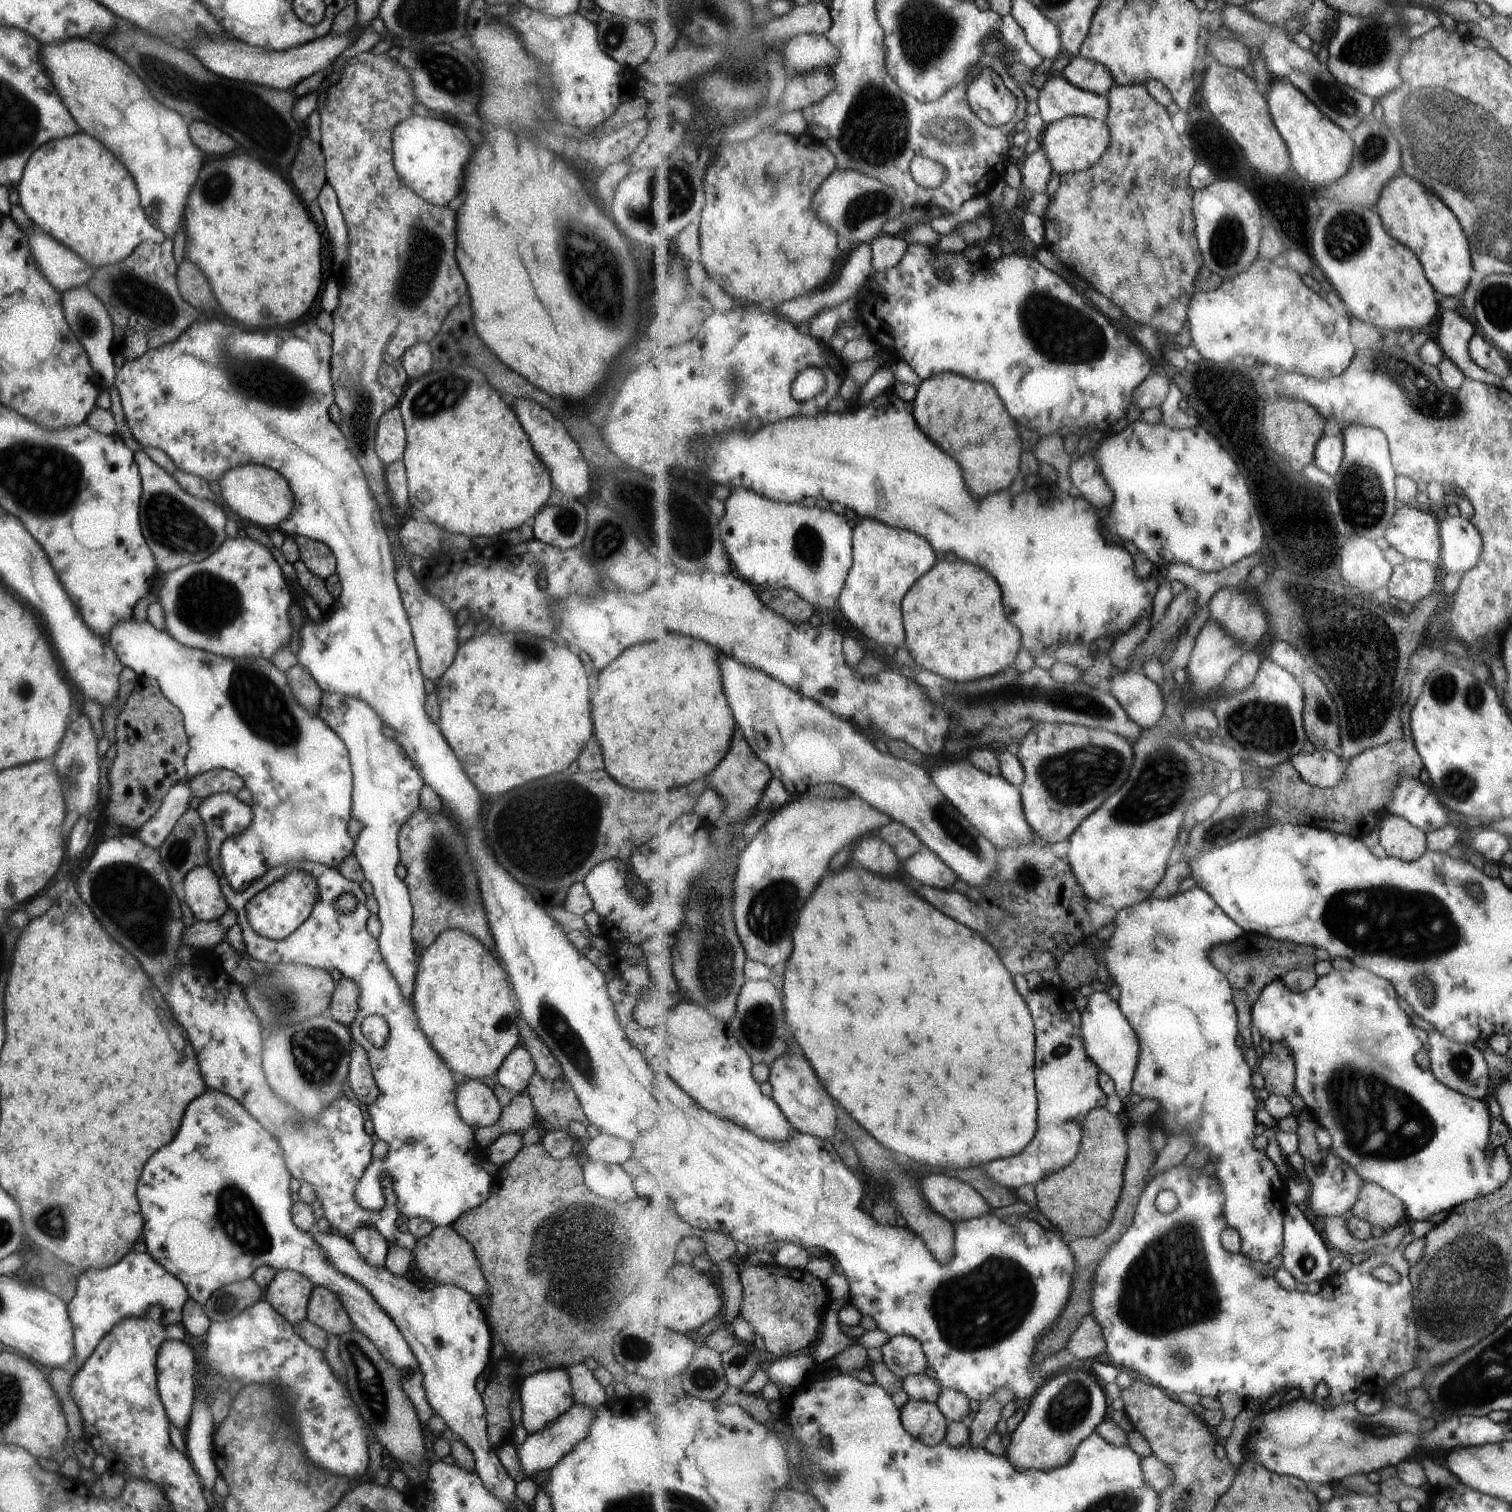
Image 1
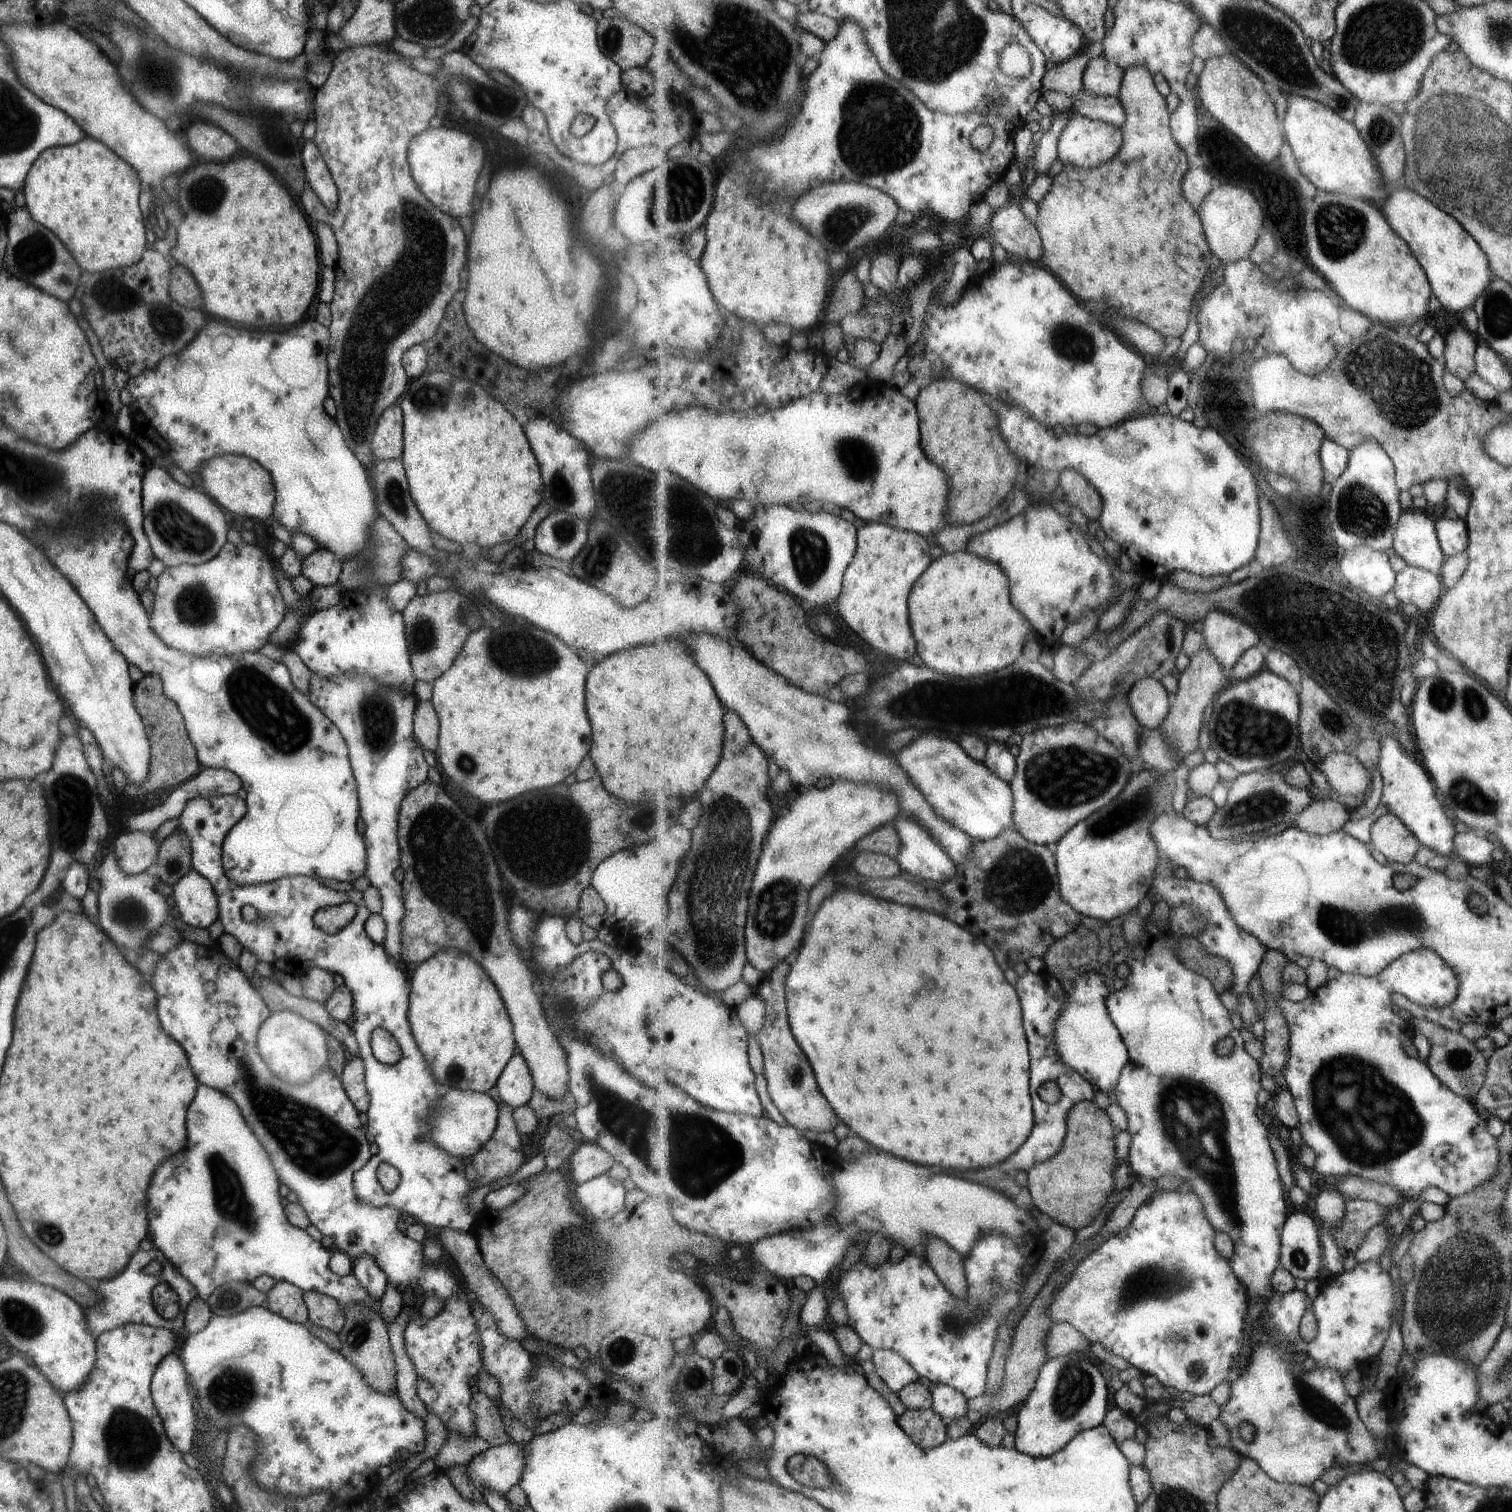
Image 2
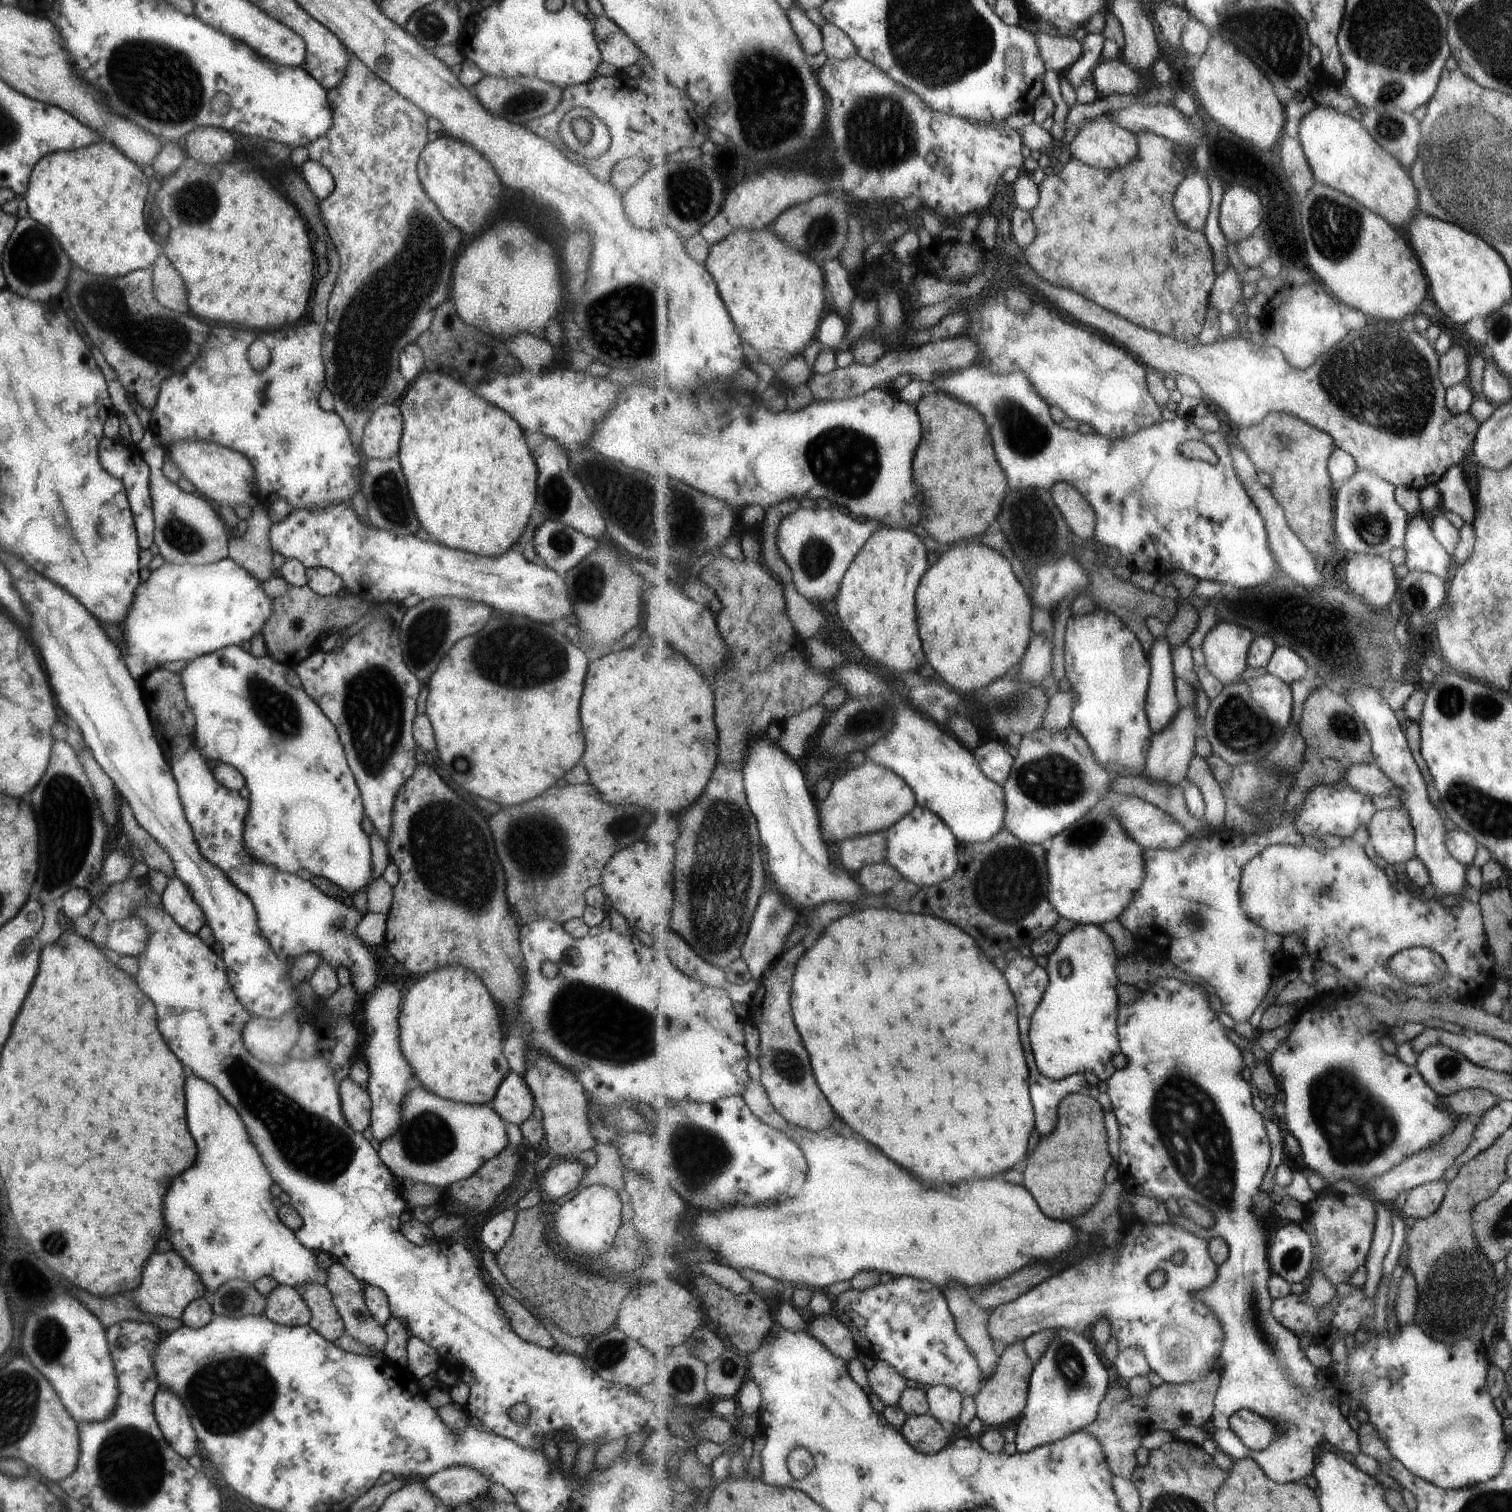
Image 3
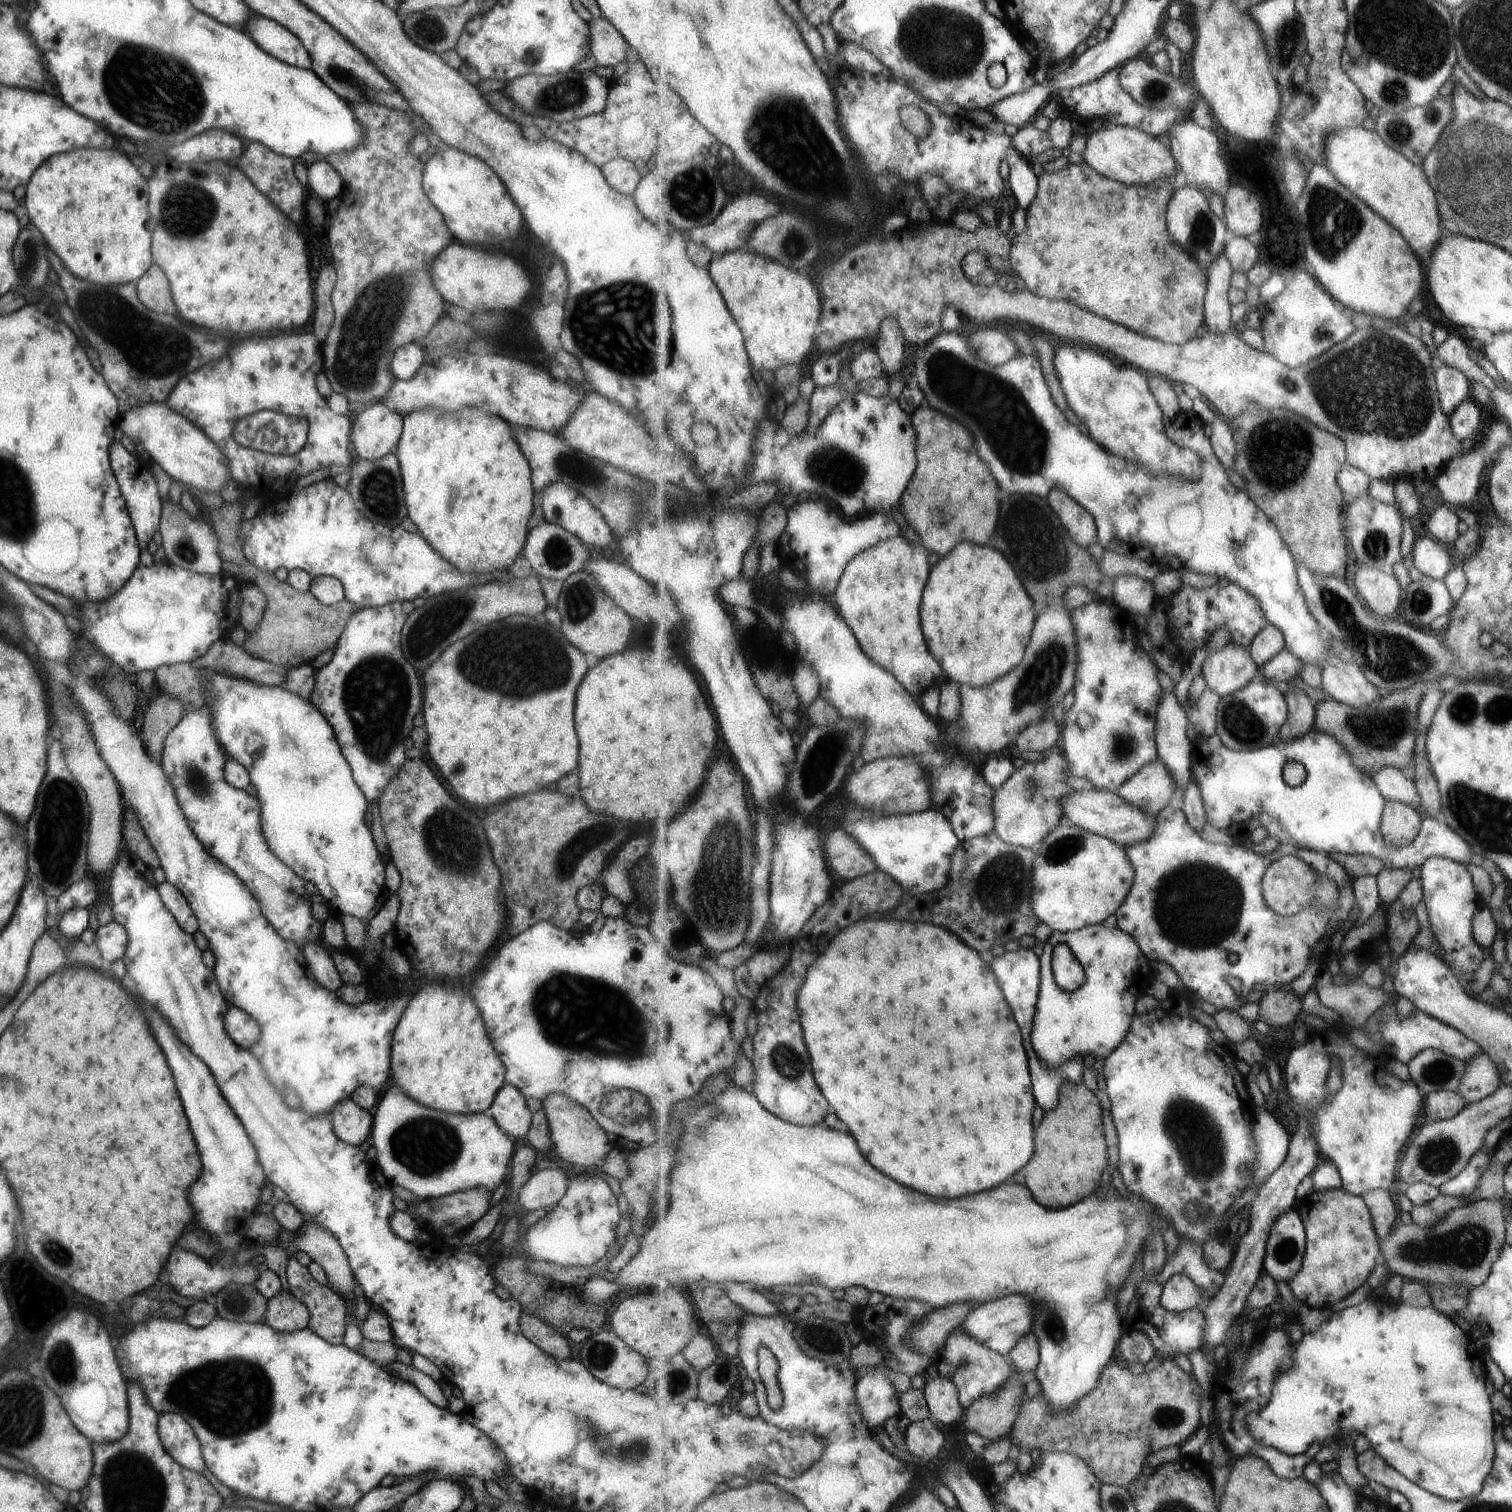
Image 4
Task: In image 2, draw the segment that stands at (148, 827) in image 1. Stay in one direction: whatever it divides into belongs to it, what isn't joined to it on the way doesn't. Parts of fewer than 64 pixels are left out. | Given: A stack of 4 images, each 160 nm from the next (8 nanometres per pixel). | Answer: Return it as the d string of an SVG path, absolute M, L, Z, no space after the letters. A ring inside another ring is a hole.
M125 830L113 840L113 852L122 871L132 875L155 862L159 845L153 831Z

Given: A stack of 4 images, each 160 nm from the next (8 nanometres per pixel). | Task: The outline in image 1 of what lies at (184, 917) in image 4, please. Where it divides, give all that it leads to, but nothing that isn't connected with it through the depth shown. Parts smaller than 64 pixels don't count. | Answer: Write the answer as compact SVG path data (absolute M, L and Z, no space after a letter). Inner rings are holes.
M208 864L191 868L183 877L181 885L184 902L196 921L218 920L228 909L218 878Z

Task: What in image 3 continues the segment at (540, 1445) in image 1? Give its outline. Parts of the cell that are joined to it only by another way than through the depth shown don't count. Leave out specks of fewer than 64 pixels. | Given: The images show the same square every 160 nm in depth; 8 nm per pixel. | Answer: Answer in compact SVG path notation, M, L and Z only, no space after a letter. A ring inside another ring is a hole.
M453 1465L438 1470L430 1477L425 1478L424 1485L436 1499L439 1499L453 1510L454 1506L457 1506L457 1503L471 1503L477 1497L487 1495L488 1488L493 1484L488 1479L488 1476L483 1476L480 1472L474 1471L468 1466Z

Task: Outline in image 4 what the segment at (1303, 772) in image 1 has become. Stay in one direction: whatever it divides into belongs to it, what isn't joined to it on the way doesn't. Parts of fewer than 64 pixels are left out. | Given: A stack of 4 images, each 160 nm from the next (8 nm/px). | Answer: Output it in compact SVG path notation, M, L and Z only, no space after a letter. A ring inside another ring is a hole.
M1385 767L1371 777L1387 801L1399 801L1413 806L1419 802L1421 795L1414 780L1403 776L1398 768Z

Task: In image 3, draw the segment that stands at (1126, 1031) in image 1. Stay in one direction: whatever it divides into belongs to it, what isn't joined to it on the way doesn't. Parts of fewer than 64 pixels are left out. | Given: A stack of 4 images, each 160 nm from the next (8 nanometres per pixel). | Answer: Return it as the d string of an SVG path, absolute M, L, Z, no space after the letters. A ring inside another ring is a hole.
M1077 925L1060 938L1057 950L1048 957L1047 972L1049 983L1039 1009L1030 1019L1031 1042L1037 1056L1039 1068L1043 1068L1045 1077L1059 1081L1075 1074L1094 1073L1098 1079L1106 1082L1115 1074L1113 1056L1121 1054L1119 1032L1117 1032L1117 959L1119 958L1112 938L1097 925ZM1061 962L1067 962L1073 972L1071 976L1061 976Z

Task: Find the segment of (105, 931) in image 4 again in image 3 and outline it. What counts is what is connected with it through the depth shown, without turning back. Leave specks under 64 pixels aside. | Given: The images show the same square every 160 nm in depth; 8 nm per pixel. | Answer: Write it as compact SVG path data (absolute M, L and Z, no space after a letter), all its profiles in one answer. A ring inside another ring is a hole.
M127 917L108 924L105 952L114 957L138 956L146 947L148 932L141 917Z

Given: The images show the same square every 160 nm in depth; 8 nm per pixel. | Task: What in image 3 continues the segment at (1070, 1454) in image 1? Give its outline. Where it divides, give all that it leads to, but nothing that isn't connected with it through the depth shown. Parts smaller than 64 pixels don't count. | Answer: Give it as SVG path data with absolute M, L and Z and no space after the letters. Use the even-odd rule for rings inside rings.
M1059 1328L1043 1359L1034 1366L1030 1396L1023 1418L1016 1423L1016 1449L1029 1454L1049 1442L1076 1434L1097 1420L1099 1406L1111 1386L1107 1366L1088 1332Z

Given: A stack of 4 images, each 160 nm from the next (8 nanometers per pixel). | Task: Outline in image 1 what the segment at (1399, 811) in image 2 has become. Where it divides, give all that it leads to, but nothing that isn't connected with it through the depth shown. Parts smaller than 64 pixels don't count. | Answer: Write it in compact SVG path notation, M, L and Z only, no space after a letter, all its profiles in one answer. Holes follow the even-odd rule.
M1403 777L1394 786L1394 799L1386 806L1386 812L1406 818L1411 824L1423 832L1430 833L1439 830L1447 824L1447 807L1433 792L1426 778Z

